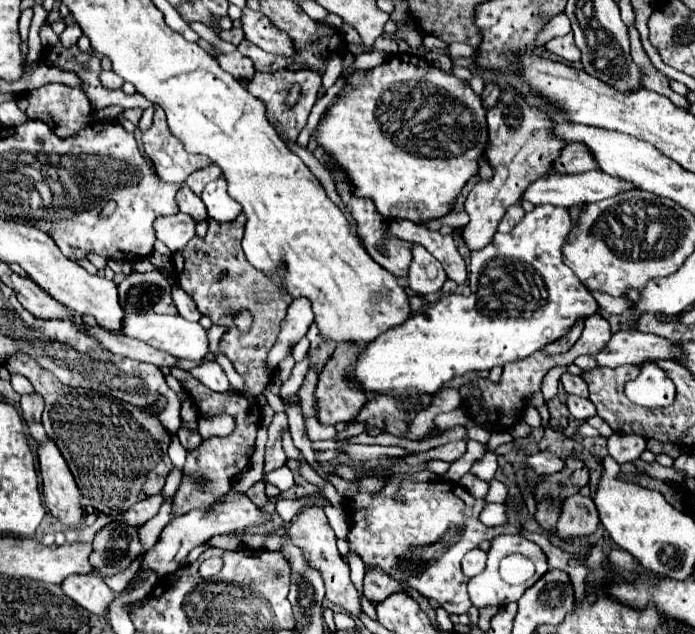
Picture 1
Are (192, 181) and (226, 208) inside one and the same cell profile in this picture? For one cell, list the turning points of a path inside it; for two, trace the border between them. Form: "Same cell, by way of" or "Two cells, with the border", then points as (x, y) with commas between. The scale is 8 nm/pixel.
Two cells, with the border (201, 197), (201, 194), (203, 193), (205, 186), (207, 186), (209, 182), (215, 181), (217, 178), (220, 178), (222, 175)

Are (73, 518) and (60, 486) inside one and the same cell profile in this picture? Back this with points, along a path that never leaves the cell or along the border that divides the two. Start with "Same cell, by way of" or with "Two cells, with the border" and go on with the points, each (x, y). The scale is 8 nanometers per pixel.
Same cell, by way of (69, 501)

